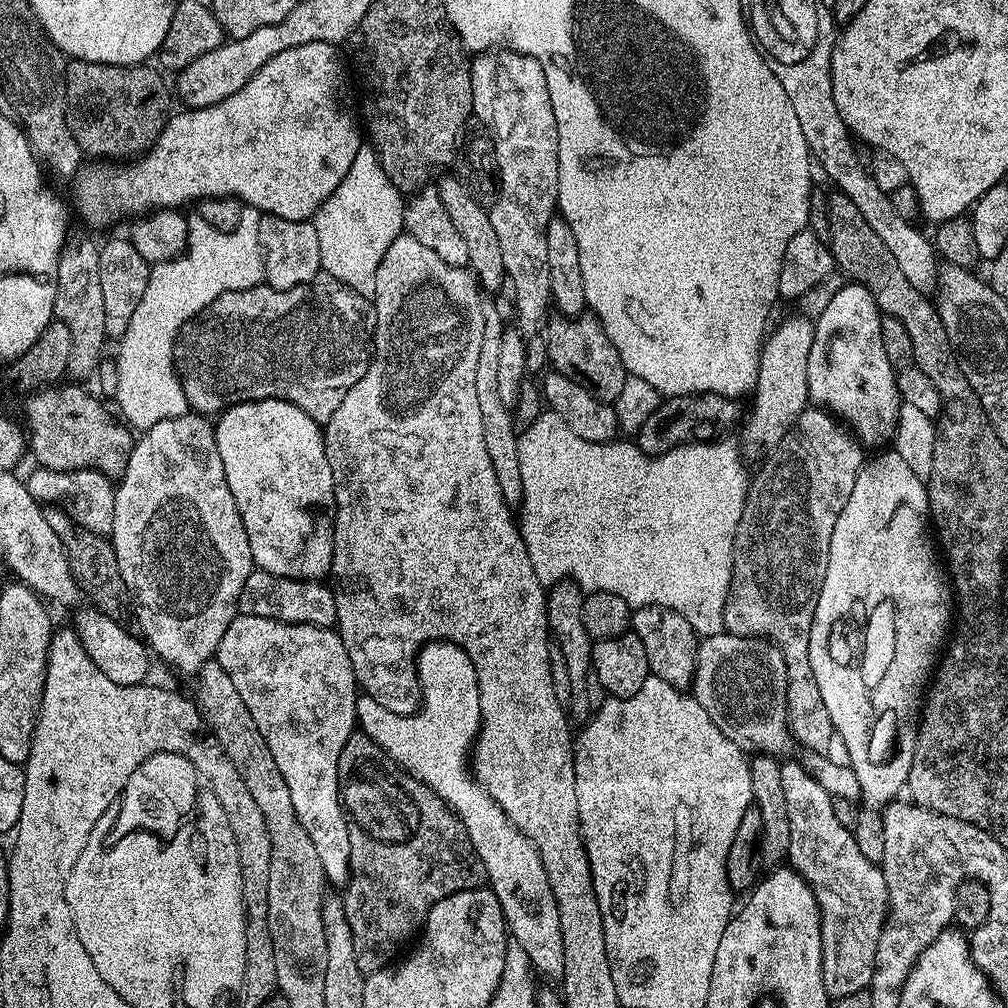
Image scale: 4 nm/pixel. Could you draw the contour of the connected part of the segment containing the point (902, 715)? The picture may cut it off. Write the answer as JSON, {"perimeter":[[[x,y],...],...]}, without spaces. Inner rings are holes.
{"perimeter":[[[899,454],[891,455],[876,456],[873,460],[871,457],[861,467],[859,474],[856,476],[853,489],[850,490],[849,500],[842,507],[841,513],[837,516],[837,521],[834,522],[833,537],[830,538],[829,546],[829,565],[826,566],[825,580],[822,582],[821,590],[818,594],[809,638],[810,669],[813,671],[814,681],[816,681],[818,690],[821,692],[822,702],[825,703],[826,710],[829,712],[830,722],[833,729],[838,733],[838,739],[846,746],[850,767],[852,767],[854,774],[858,778],[863,799],[865,801],[868,799],[877,810],[891,804],[893,800],[897,799],[905,791],[908,775],[910,774],[910,766],[912,765],[912,751],[916,749],[918,705],[922,700],[920,687],[924,683],[924,687],[929,683],[930,677],[937,667],[938,657],[941,655],[942,649],[950,636],[948,623],[951,620],[953,623],[954,620],[954,596],[950,591],[950,584],[946,579],[945,569],[942,567],[942,560],[938,555],[937,545],[934,543],[933,537],[932,540],[928,537],[928,528],[930,532],[930,513],[928,510],[928,489],[925,481],[920,480],[918,474],[914,474],[912,467]]]}

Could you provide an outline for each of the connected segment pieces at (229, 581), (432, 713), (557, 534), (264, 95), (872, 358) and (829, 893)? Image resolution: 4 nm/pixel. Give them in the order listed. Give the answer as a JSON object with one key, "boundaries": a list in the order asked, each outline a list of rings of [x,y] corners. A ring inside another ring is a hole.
{"boundaries":[[[[189,414],[170,418],[166,422],[158,422],[153,428],[147,429],[139,441],[133,443],[132,453],[128,456],[128,465],[123,468],[122,475],[115,485],[116,497],[114,498],[114,526],[110,533],[110,541],[117,555],[122,578],[128,587],[131,603],[136,606],[136,620],[140,623],[139,631],[146,641],[147,647],[156,652],[172,668],[177,668],[184,676],[195,677],[203,673],[205,664],[217,655],[222,634],[230,626],[230,622],[238,615],[238,601],[240,592],[246,586],[246,578],[254,570],[252,551],[248,535],[244,529],[244,520],[240,517],[238,506],[230,494],[230,486],[226,482],[226,474],[222,466],[222,458],[218,454],[216,433],[211,423],[207,424],[205,417],[200,414]]],[[[434,640],[420,649],[414,660],[414,668],[415,664],[416,676],[420,679],[420,696],[424,699],[420,712],[414,713],[413,716],[404,712],[391,712],[375,695],[364,694],[356,702],[356,722],[359,731],[365,732],[387,756],[394,758],[394,762],[411,775],[413,781],[420,783],[421,780],[420,784],[425,789],[438,793],[445,804],[456,813],[464,823],[464,829],[468,831],[472,847],[485,864],[487,883],[502,906],[510,925],[511,939],[525,948],[526,954],[537,969],[544,964],[554,964],[552,944],[560,944],[560,915],[554,890],[550,890],[550,882],[546,878],[546,866],[542,864],[534,842],[526,838],[526,834],[522,834],[522,830],[518,830],[514,822],[510,822],[502,806],[481,786],[470,767],[476,737],[480,734],[480,691],[474,662],[469,658],[467,651],[451,644],[449,640]]],[[[548,410],[544,415],[539,416],[532,424],[527,425],[519,433],[520,441],[518,442],[518,463],[522,469],[522,494],[524,495],[524,502],[522,511],[524,511],[524,520],[519,521],[518,527],[523,533],[524,545],[528,547],[528,557],[534,566],[534,574],[538,578],[538,582],[545,586],[553,586],[561,582],[568,582],[575,584],[581,592],[587,594],[590,592],[605,592],[606,594],[618,594],[618,598],[625,600],[627,604],[632,605],[633,609],[644,608],[647,604],[661,604],[667,608],[673,608],[678,614],[682,614],[682,618],[686,618],[686,622],[690,622],[690,626],[696,631],[697,637],[703,638],[706,636],[717,636],[724,629],[723,610],[727,604],[729,584],[732,581],[732,566],[734,560],[734,542],[735,532],[738,530],[739,519],[742,518],[744,497],[748,492],[750,481],[750,472],[746,467],[745,461],[742,459],[742,452],[739,447],[736,448],[732,444],[716,444],[717,442],[693,442],[691,444],[684,444],[680,448],[672,449],[669,452],[662,453],[661,456],[649,456],[647,452],[643,452],[635,442],[628,442],[628,444],[616,444],[617,442],[609,442],[606,444],[599,444],[598,442],[586,442],[586,438],[578,438],[578,434],[574,434],[574,430],[570,430],[570,426],[562,417],[557,416],[555,412]],[[544,484],[548,488],[552,488],[552,492],[548,492],[544,496]],[[552,512],[552,536],[556,539],[556,544],[560,547],[560,552],[544,552],[544,516],[550,515]]],[[[306,42],[306,46],[294,46],[294,50],[282,50],[282,54],[276,54],[238,94],[230,94],[222,102],[205,108],[193,108],[191,110],[180,110],[169,115],[162,134],[157,138],[155,144],[144,153],[137,156],[131,162],[92,162],[92,164],[79,173],[75,181],[76,208],[84,215],[88,224],[108,224],[115,216],[124,216],[127,212],[140,212],[148,214],[157,209],[179,209],[180,204],[199,202],[208,197],[232,197],[241,202],[242,205],[257,208],[261,214],[286,218],[287,220],[311,221],[316,211],[334,194],[334,190],[346,178],[346,170],[354,163],[354,154],[362,147],[362,128],[358,123],[358,116],[352,113],[352,100],[348,97],[348,80],[344,77],[344,64],[340,61],[337,45],[326,42]]],[[[855,282],[845,283],[820,316],[815,317],[812,333],[814,342],[810,346],[810,358],[806,362],[808,375],[808,398],[813,405],[823,406],[833,417],[850,426],[865,445],[884,444],[893,439],[896,426],[902,419],[902,401],[896,385],[897,369],[884,349],[884,328],[880,325],[882,313],[874,302],[870,290]]],[[[781,763],[782,794],[786,794],[788,821],[790,822],[790,842],[787,859],[791,867],[812,888],[816,901],[820,906],[820,929],[824,947],[824,985],[829,997],[839,998],[846,994],[863,992],[869,987],[876,968],[876,951],[884,922],[888,918],[888,887],[884,877],[884,869],[879,864],[870,862],[862,850],[858,850],[858,842],[853,829],[845,826],[840,816],[836,817],[837,805],[832,793],[812,777],[803,763]]]]}

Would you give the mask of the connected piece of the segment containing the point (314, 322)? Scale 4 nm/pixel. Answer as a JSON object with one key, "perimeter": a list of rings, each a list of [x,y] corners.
{"perimeter":[[[327,274],[290,290],[261,286],[223,292],[209,308],[203,308],[181,328],[176,341],[174,363],[188,407],[200,414],[216,414],[247,400],[289,400],[310,414],[310,418],[326,422],[372,363],[375,322],[373,301]]]}

